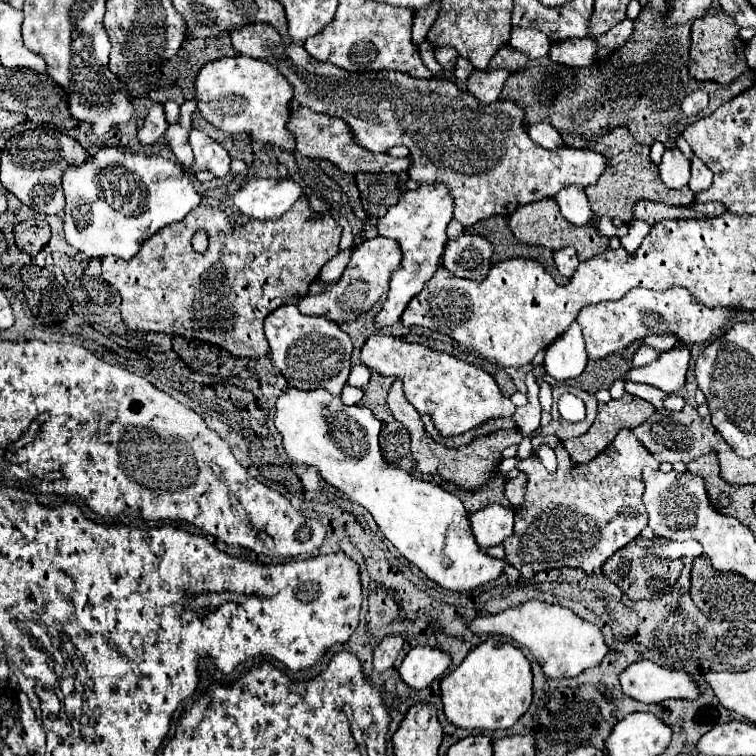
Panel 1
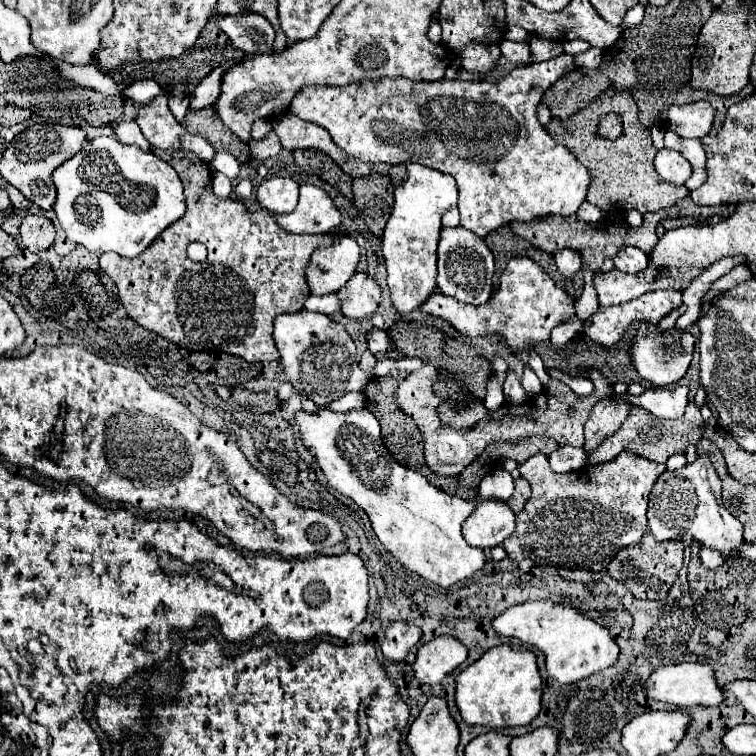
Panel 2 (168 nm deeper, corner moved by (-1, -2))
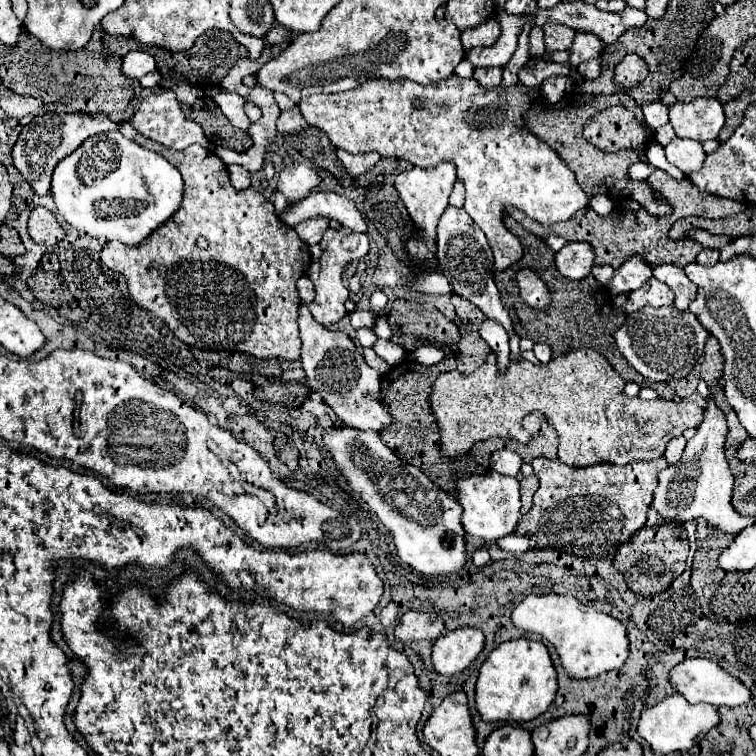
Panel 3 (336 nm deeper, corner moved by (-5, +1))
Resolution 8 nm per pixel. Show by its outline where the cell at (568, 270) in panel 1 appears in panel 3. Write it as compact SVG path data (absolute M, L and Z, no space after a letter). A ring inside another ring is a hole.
M581 241L567 243L555 255L555 265L561 275L569 279L583 279L591 273L593 267L593 249Z

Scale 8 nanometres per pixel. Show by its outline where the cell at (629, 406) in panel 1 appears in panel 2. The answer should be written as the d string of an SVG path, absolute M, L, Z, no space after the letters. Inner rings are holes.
M611 398L599 400L593 406L589 420L585 422L585 448L595 448L607 436L617 432L617 428L621 428L621 424L625 422L625 416L629 416L629 408L629 404L615 402Z

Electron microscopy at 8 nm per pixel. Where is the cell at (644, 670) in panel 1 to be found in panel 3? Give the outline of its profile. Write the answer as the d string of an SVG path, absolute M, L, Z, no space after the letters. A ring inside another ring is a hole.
M693 657L681 661L677 667L671 669L669 673L669 683L671 687L681 693L689 703L709 703L709 705L727 705L727 707L737 707L743 705L751 699L751 691L739 683L735 677L731 677L717 661L705 659L705 657Z

